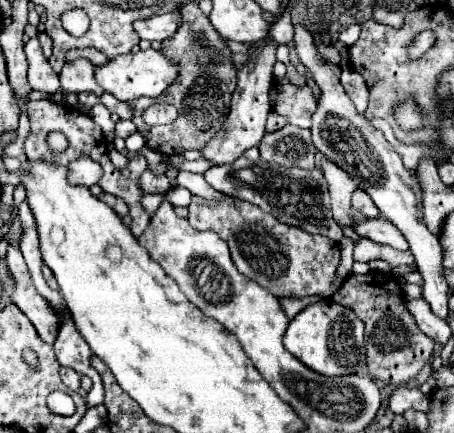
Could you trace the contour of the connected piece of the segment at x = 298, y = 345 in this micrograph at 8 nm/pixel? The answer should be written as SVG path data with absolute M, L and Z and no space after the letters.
M320 300L304 308L284 334L284 346L304 366L322 376L348 376L366 372L366 346L364 346L364 322L358 320L352 310L342 308L330 300Z

